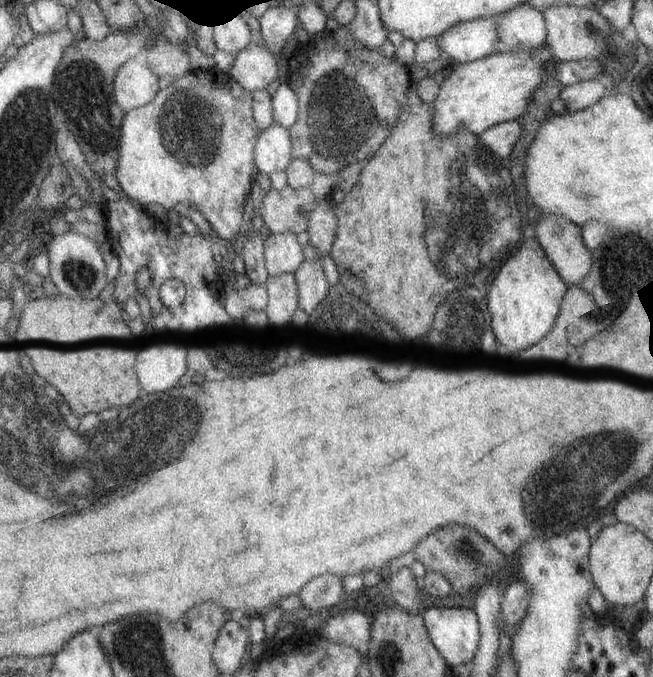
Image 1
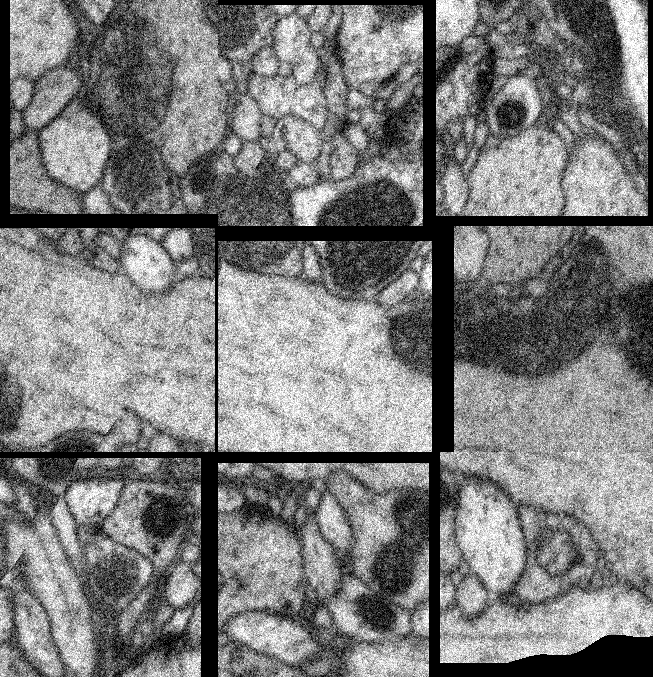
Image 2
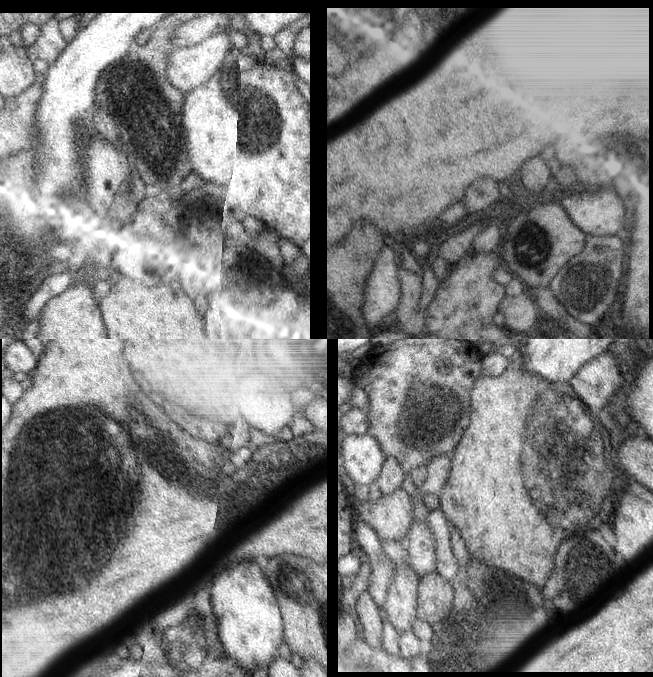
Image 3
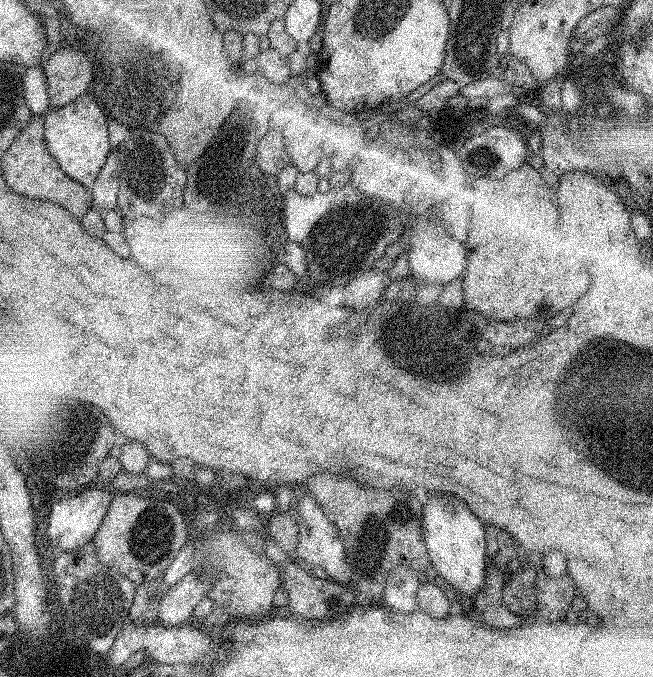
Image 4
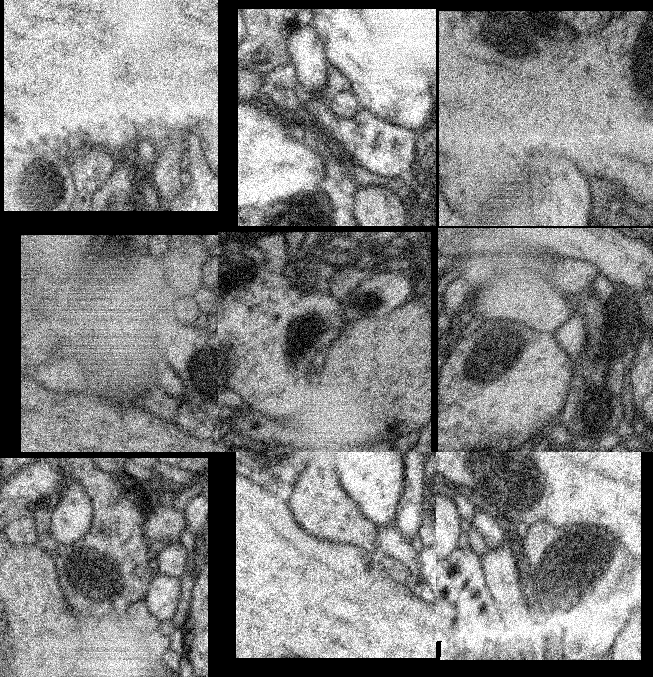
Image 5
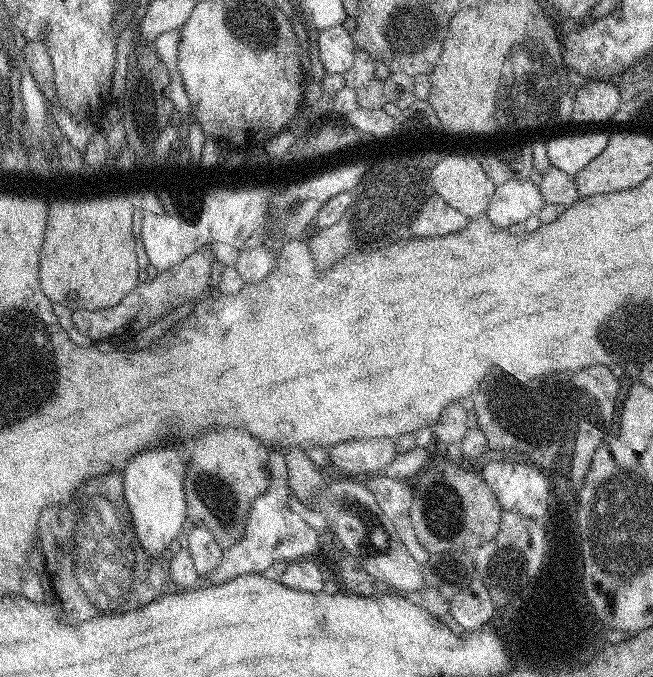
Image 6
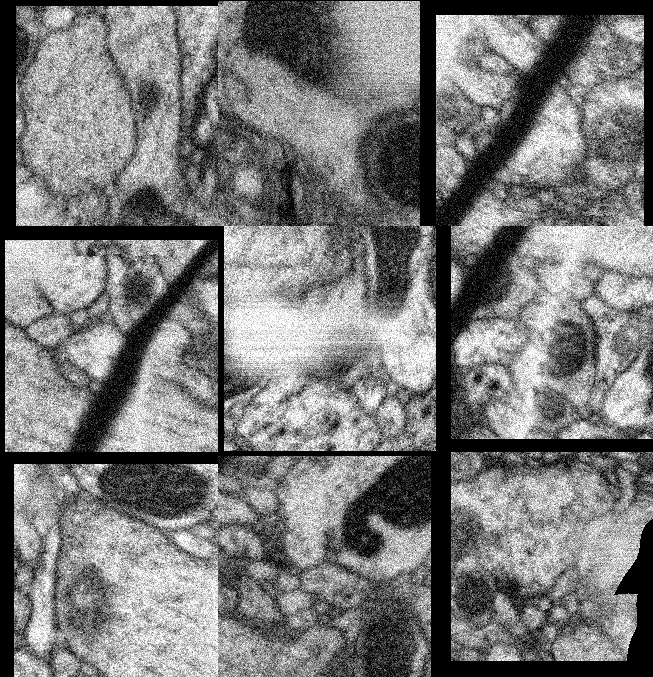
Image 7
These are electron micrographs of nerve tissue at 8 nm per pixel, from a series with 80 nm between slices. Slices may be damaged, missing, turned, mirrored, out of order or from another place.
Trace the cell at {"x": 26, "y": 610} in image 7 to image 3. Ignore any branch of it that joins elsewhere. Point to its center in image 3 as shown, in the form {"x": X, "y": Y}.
{"x": 652, "y": 465}

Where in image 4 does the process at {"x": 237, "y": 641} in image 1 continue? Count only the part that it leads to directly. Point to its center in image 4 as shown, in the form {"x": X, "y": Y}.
{"x": 320, "y": 546}

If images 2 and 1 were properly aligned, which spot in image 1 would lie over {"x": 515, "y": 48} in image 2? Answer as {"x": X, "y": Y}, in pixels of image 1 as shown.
{"x": 78, "y": 208}

